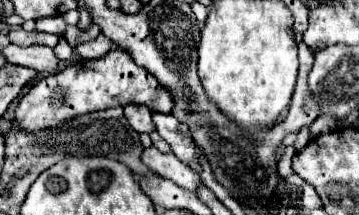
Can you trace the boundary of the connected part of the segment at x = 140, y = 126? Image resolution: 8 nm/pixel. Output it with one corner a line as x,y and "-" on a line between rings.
131,103
124,108
124,115
127,117
129,125
137,133
151,133
151,131
155,131
153,119
151,119
151,111
145,109
145,105

